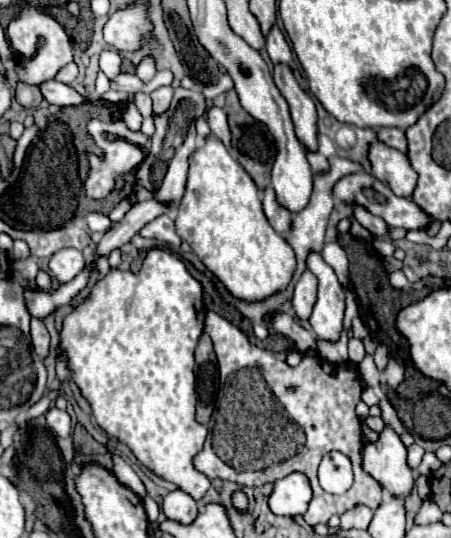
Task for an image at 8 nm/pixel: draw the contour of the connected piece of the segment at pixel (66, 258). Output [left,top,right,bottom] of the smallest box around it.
[50,249,84,281]

